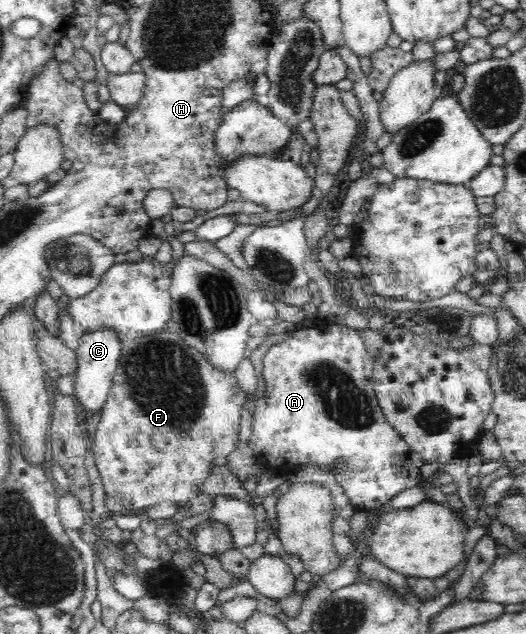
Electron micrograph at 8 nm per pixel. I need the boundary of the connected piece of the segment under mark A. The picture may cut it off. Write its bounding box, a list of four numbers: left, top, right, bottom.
[248,322,426,512]

